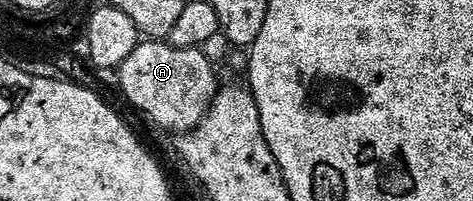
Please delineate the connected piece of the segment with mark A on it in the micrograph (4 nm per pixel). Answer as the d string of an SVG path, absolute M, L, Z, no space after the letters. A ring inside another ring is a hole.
M145 39L118 69L125 98L136 108L149 104L161 112L156 120L158 127L169 128L175 134L191 132L204 121L218 91L216 72L204 54L199 48L173 48L162 40Z

